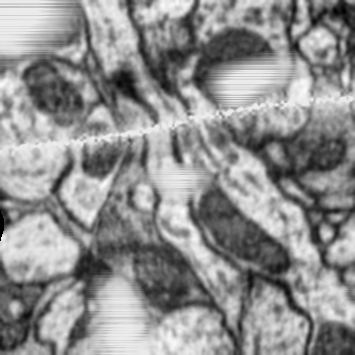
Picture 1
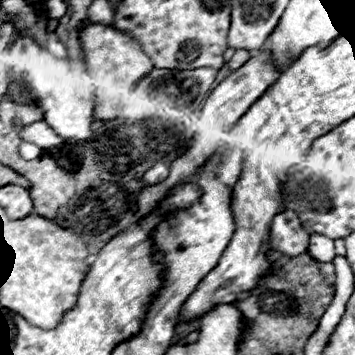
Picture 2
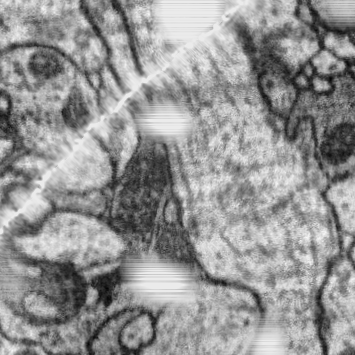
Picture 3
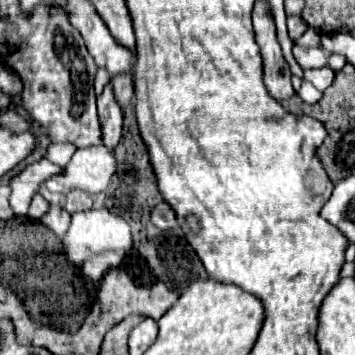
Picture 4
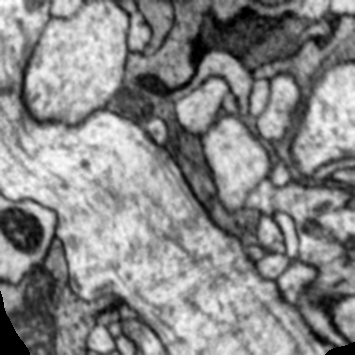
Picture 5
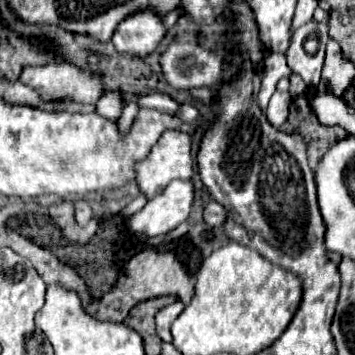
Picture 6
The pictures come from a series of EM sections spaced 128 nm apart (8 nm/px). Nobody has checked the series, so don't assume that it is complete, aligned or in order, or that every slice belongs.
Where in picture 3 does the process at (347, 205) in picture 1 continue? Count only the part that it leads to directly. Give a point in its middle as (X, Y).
(344, 136)

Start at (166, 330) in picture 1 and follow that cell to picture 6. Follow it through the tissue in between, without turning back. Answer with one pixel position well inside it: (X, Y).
(237, 304)

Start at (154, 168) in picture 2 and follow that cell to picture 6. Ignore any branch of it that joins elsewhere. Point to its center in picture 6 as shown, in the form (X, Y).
(214, 214)

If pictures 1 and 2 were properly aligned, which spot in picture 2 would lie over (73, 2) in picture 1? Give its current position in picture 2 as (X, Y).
(280, 3)

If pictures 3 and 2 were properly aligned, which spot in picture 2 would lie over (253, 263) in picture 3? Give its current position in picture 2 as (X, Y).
(131, 285)

